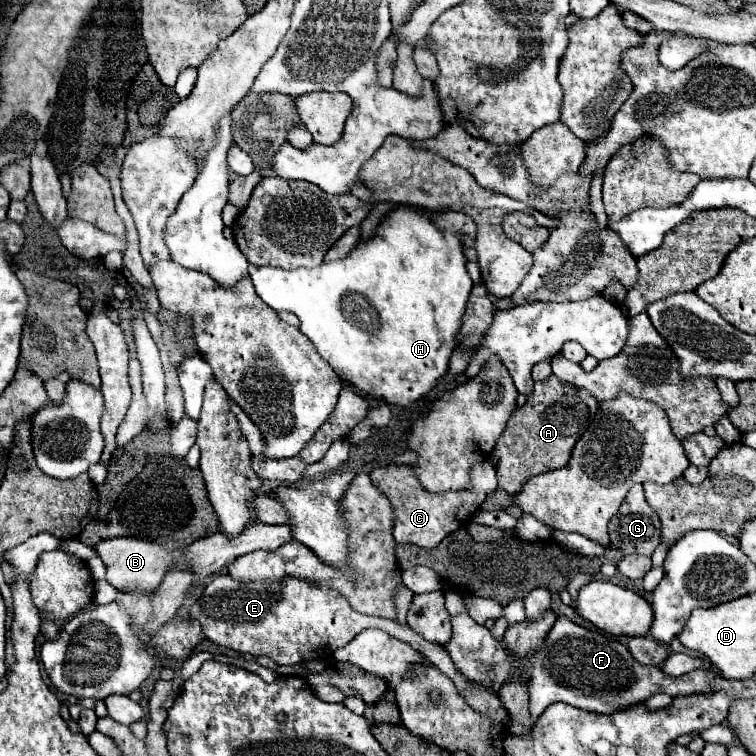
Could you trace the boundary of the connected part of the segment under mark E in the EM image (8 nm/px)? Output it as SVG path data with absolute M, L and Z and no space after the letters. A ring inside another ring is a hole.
M226 574L212 578L202 596L194 606L190 606L188 616L202 624L204 634L216 646L226 646L242 654L268 656L276 664L298 664L308 660L330 660L332 652L346 646L358 632L366 628L380 628L390 636L412 644L428 662L432 662L440 672L448 674L456 684L458 692L464 692L464 700L480 714L494 720L498 726L508 726L508 712L504 710L500 698L492 692L484 692L472 686L452 664L448 652L442 646L432 644L416 636L412 628L398 624L396 620L364 616L344 600L342 594L318 586L308 580L286 578L280 582L236 582Z

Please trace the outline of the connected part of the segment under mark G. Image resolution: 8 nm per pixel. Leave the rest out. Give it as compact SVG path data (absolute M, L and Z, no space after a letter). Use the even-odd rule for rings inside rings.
M634 484L618 514L608 522L610 544L624 554L652 556L660 544L660 518L644 498L642 484Z

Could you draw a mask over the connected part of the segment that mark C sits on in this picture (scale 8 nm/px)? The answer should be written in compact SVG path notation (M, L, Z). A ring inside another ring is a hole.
M484 462L480 466L474 466L470 470L472 488L460 490L460 492L444 492L444 494L430 494L426 492L420 482L414 476L414 470L410 466L388 466L386 470L374 470L370 472L372 484L390 500L392 510L396 510L394 516L394 538L396 542L410 542L420 548L434 548L440 544L450 532L460 528L486 500L490 492L498 488L496 484L496 470L490 462Z

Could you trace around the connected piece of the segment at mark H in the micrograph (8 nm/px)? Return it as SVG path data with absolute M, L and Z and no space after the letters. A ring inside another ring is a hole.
M398 206L398 208L392 208L386 218L378 224L376 232L372 238L368 240L360 240L356 244L356 248L344 258L344 260L336 260L336 262L328 262L328 264L320 264L312 270L308 268L296 268L296 270L280 270L280 268L260 268L260 266L254 266L250 264L250 278L254 282L254 288L256 288L256 294L268 304L272 306L274 310L290 310L294 312L298 318L300 318L300 332L306 334L312 344L316 346L316 350L320 352L320 356L346 380L350 382L354 388L358 388L360 392L364 394L370 394L374 398L384 398L386 402L390 404L398 404L398 406L408 406L412 402L416 402L420 396L424 396L426 392L430 392L436 384L436 380L448 370L448 360L450 360L450 354L456 346L456 340L454 336L458 334L460 326L462 326L462 316L464 316L464 310L466 310L466 302L468 302L468 296L470 296L470 290L472 290L472 280L468 278L468 270L466 270L466 256L462 252L462 236L468 234L470 237L476 237L476 224L472 222L470 216L464 216L460 212L438 212L434 214L438 218L428 218L428 212L422 212L422 210L414 210L414 208L404 208L404 206Z

